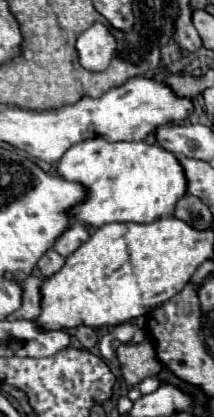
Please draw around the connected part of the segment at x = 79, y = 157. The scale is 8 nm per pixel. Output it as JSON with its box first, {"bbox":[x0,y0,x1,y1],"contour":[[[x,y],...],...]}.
{"bbox":[57,136,187,226],"contour":[[[101,136],[79,142],[71,146],[61,158],[57,172],[71,182],[79,182],[87,190],[87,198],[71,210],[71,214],[91,226],[103,226],[109,222],[155,222],[159,218],[167,218],[173,214],[173,206],[177,206],[179,198],[187,194],[185,190],[185,170],[181,170],[181,162],[177,156],[163,146],[145,144],[145,142],[109,142]]]}

